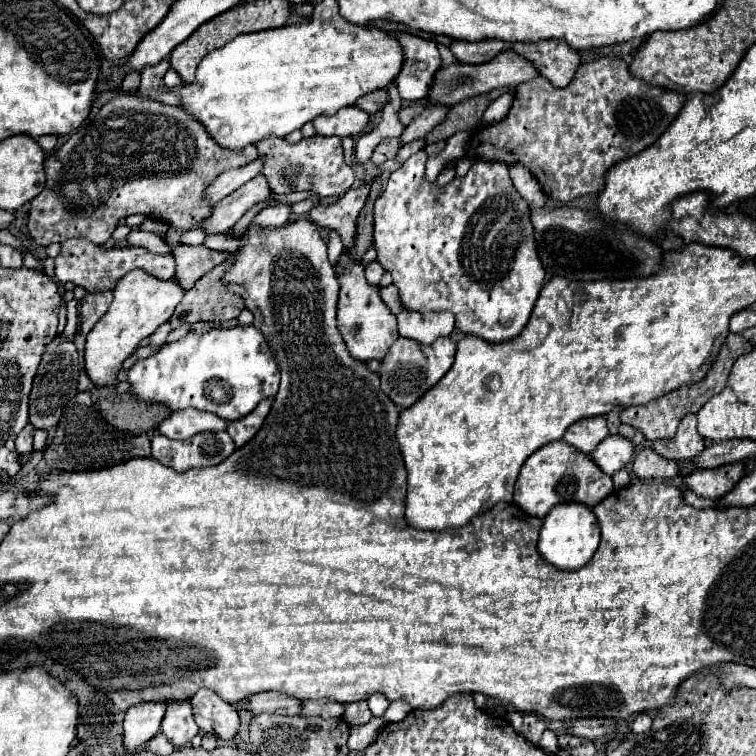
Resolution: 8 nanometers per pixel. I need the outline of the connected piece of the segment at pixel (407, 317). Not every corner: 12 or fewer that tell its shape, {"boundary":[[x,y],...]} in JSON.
{"boundary":[[452,312],[398,314],[400,336],[432,344],[454,330]]}

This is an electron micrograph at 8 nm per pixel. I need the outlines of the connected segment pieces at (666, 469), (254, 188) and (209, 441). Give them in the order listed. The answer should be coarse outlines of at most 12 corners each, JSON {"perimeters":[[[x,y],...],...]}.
{"perimeters":[[[652,448],[636,452],[632,470],[638,478],[668,480],[678,474],[674,460]],[[256,176],[214,204],[200,224],[206,234],[224,234],[254,204],[270,196]],[[228,432],[152,438],[152,456],[176,472],[216,466],[234,452]]]}

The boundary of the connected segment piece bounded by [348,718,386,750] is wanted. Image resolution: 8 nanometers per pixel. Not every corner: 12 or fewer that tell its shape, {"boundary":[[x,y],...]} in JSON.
{"boundary":[[384,718],[350,730],[350,750],[368,748],[386,726]]}

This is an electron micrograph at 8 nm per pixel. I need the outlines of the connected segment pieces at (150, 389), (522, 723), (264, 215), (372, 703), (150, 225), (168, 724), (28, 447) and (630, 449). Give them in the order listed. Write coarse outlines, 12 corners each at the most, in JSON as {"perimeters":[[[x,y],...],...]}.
{"perimeters":[[[254,326],[164,344],[132,394],[226,422],[274,398],[280,370]],[[510,712],[506,718],[518,734],[538,744],[546,730],[536,714]],[[290,204],[264,208],[252,222],[282,226],[292,214]],[[382,694],[368,698],[374,716],[382,716],[390,702]],[[146,218],[142,230],[166,236],[170,226],[160,220]],[[190,700],[168,704],[160,732],[176,748],[198,734]],[[26,424],[16,438],[20,454],[32,452],[34,426]],[[616,434],[590,458],[612,476],[630,462],[634,446]]]}

